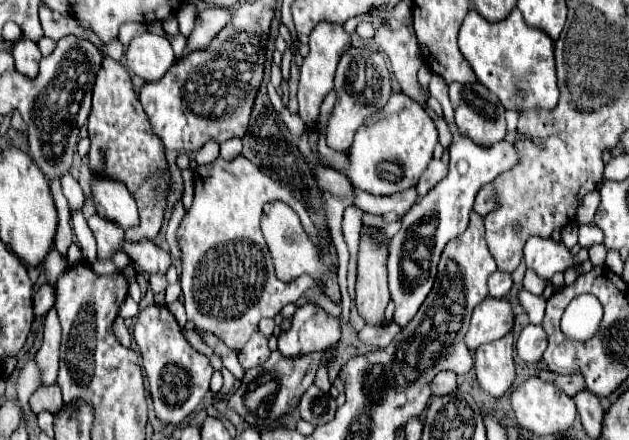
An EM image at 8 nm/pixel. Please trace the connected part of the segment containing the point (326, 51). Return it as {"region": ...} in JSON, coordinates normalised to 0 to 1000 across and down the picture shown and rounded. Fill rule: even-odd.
{"region":[[[514,52],[514,57],[504,57],[498,66],[498,75],[491,80],[491,111],[494,116],[485,130],[482,148],[479,148],[479,180],[475,180],[475,207],[472,207],[475,266],[482,270],[485,284],[501,280],[501,261],[507,257],[507,239],[510,239],[514,220],[529,202],[529,180],[533,180],[539,134],[555,107],[558,107],[558,89],[555,89],[555,80],[548,75],[548,66],[542,57]]]}

